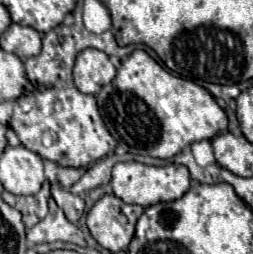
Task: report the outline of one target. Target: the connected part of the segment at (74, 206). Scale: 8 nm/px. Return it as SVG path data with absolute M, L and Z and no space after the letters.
M52 182L52 188L50 188L50 190L52 190L52 198L54 198L56 204L64 210L66 218L76 224L76 220L78 220L78 218L82 216L82 212L84 212L84 200L82 200L82 196L76 196L76 194L64 190L58 182Z

